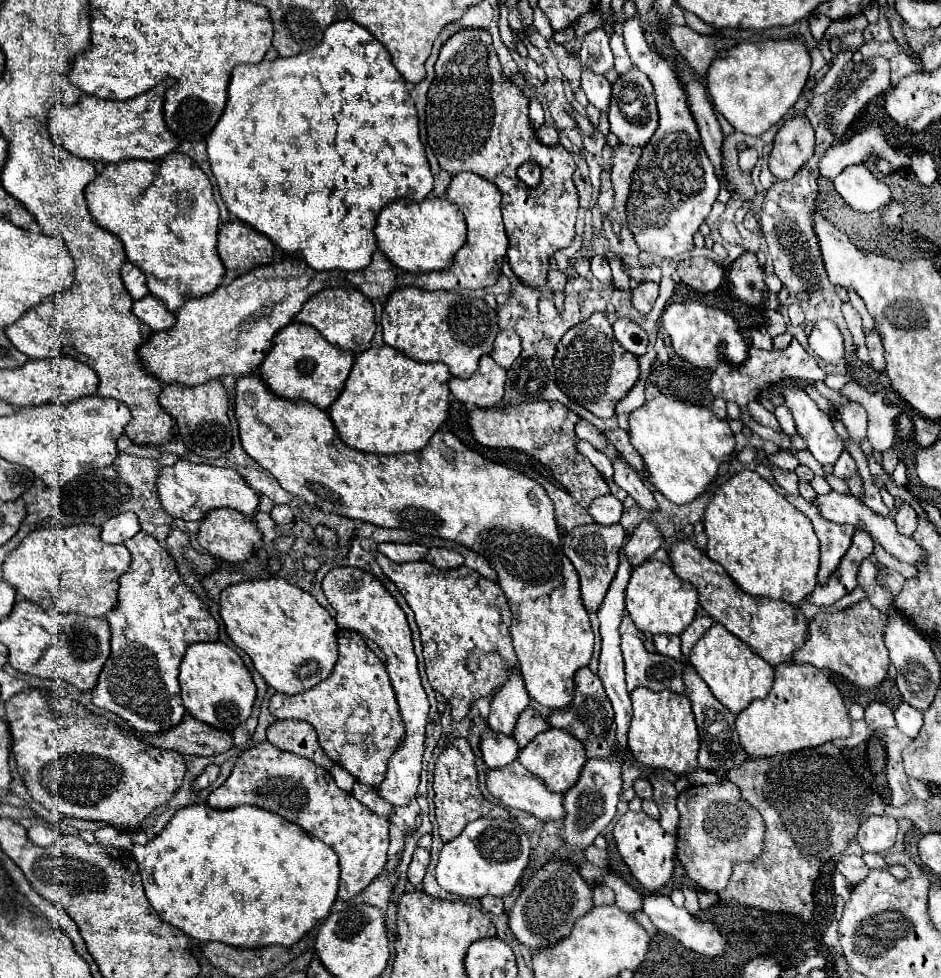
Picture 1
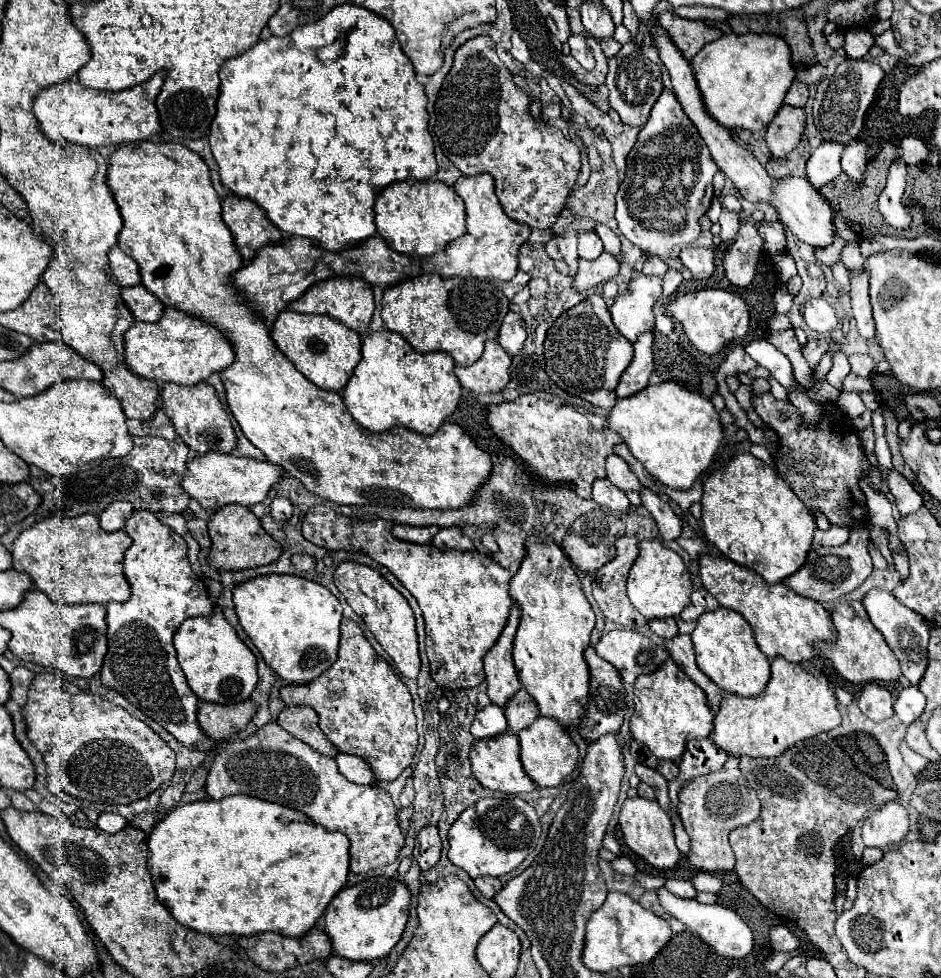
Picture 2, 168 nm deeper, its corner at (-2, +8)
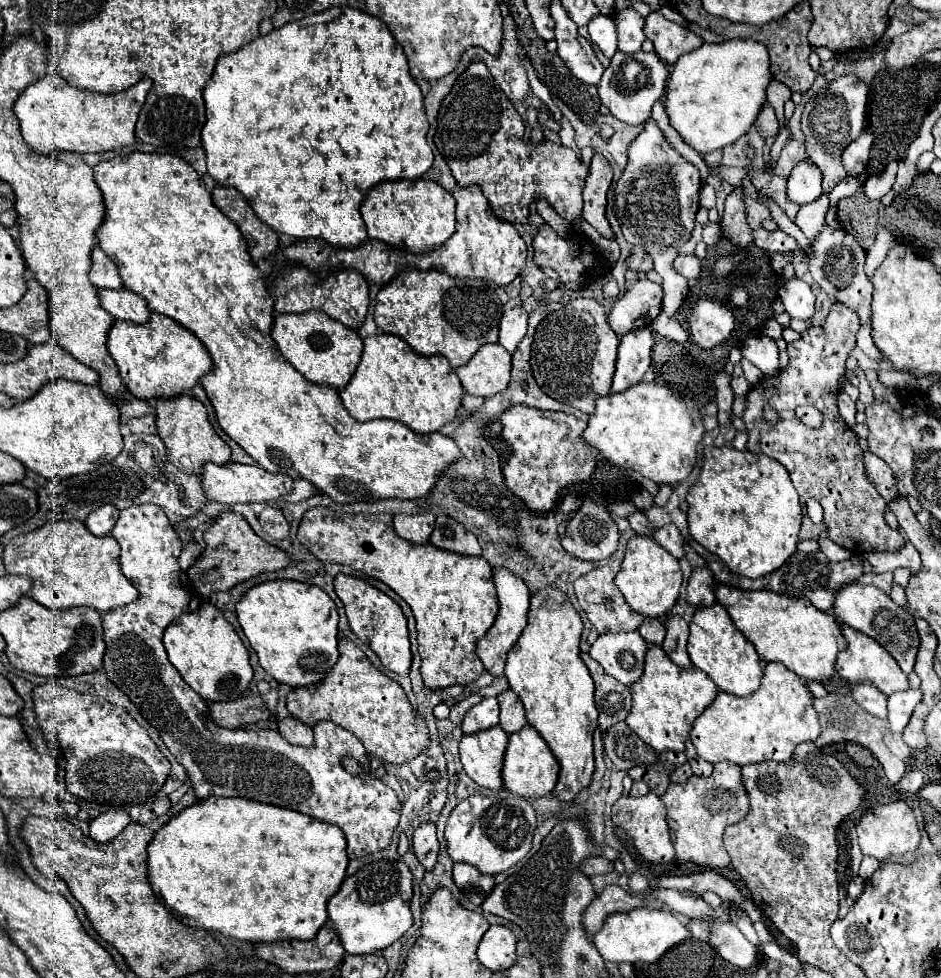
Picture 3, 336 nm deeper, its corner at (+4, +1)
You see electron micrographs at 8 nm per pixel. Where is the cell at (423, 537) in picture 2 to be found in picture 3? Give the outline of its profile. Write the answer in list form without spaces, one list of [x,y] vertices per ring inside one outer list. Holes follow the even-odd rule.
[[[397,514],[393,520],[395,532],[411,544],[427,544],[433,532],[433,514]]]

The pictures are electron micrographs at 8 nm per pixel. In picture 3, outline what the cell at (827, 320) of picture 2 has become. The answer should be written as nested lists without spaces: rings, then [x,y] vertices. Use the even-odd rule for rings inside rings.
[[[781,280],[781,288],[779,288],[779,296],[785,304],[785,312],[791,318],[799,318],[799,320],[811,320],[815,316],[815,294],[811,292],[811,288],[799,280]]]

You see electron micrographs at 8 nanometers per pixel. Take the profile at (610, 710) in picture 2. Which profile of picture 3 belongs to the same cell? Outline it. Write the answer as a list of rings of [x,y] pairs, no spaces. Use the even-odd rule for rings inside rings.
[[[581,652],[581,660],[587,664],[595,682],[595,706],[599,710],[599,730],[607,732],[615,722],[623,722],[631,708],[631,690],[605,674],[605,670],[589,656]]]

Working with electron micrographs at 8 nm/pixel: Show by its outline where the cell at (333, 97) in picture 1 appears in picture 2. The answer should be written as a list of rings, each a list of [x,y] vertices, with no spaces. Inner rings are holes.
[[[337,5],[333,7],[323,19],[297,27],[285,37],[271,35],[269,39],[261,39],[251,49],[247,49],[243,55],[237,55],[233,59],[227,59],[219,69],[219,97],[217,97],[217,115],[211,123],[209,131],[209,143],[213,157],[219,165],[219,177],[221,183],[239,197],[249,197],[255,201],[267,217],[281,229],[291,235],[301,235],[313,241],[319,241],[319,247],[325,247],[325,251],[343,251],[345,247],[353,247],[361,241],[365,241],[369,235],[375,235],[375,197],[379,189],[385,189],[393,181],[405,181],[405,179],[417,179],[425,181],[427,177],[433,179],[437,173],[435,153],[433,153],[433,139],[427,131],[429,115],[427,115],[427,95],[423,91],[423,85],[415,79],[415,69],[409,57],[405,57],[393,25],[373,11],[367,11],[357,5]]]

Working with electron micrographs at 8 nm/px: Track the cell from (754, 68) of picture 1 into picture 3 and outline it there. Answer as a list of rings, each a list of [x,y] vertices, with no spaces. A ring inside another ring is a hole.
[[[727,40],[721,44],[703,44],[701,48],[683,54],[671,70],[665,110],[671,126],[683,136],[683,140],[697,152],[711,152],[733,144],[737,138],[745,136],[755,124],[759,110],[767,102],[767,88],[771,84],[771,64],[767,58],[767,48],[755,40]]]

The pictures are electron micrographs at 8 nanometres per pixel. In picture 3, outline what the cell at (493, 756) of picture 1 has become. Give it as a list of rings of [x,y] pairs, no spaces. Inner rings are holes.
[[[483,698],[477,706],[473,706],[463,718],[463,734],[475,734],[481,730],[489,730],[499,724],[499,704],[497,698]]]

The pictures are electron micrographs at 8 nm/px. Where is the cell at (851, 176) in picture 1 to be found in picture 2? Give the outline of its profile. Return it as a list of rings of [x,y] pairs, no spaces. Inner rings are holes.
[[[861,141],[849,143],[843,149],[843,155],[841,155],[841,167],[843,167],[843,171],[849,177],[853,177],[853,179],[859,181],[863,177],[865,165],[867,165],[867,145],[861,143]]]

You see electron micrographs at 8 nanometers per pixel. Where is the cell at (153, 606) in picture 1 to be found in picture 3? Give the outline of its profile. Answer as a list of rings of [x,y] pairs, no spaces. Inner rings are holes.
[[[141,504],[121,510],[121,516],[111,530],[111,536],[121,546],[121,570],[123,574],[133,580],[133,586],[139,590],[139,598],[123,608],[113,608],[103,614],[103,632],[105,632],[105,656],[103,656],[103,668],[107,672],[107,678],[125,692],[125,696],[139,708],[141,716],[155,726],[171,754],[177,758],[177,762],[187,770],[195,796],[199,800],[205,800],[209,796],[239,796],[247,800],[257,800],[265,804],[273,804],[279,808],[289,808],[301,814],[307,814],[309,818],[335,824],[343,830],[347,838],[347,854],[349,858],[363,858],[367,854],[375,854],[379,850],[385,850],[391,844],[393,832],[399,824],[399,812],[401,802],[395,796],[395,792],[385,786],[381,780],[351,776],[341,768],[341,760],[345,756],[357,758],[361,764],[369,766],[367,752],[359,738],[355,738],[351,732],[343,730],[341,726],[333,722],[319,722],[315,724],[315,748],[307,750],[301,746],[289,744],[277,730],[227,730],[219,728],[219,748],[217,748],[217,724],[209,720],[207,702],[199,698],[197,692],[193,692],[185,680],[179,676],[175,666],[169,662],[163,646],[163,632],[165,628],[177,620],[181,614],[185,614],[189,608],[191,612],[199,608],[199,596],[191,588],[185,572],[179,568],[177,558],[181,554],[181,540],[175,534],[173,526],[169,524],[165,512],[155,504]]]

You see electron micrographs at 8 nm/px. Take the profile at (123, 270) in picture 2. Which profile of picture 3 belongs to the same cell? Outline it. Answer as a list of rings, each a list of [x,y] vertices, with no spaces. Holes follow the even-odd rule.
[[[99,246],[93,248],[91,260],[93,260],[93,266],[91,266],[91,272],[89,272],[89,280],[99,290],[103,290],[103,288],[119,290],[119,288],[123,288],[123,282],[119,278],[119,272],[117,272],[115,262],[107,254],[103,254],[103,250]]]

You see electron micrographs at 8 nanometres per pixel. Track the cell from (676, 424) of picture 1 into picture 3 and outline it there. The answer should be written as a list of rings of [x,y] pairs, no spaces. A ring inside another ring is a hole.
[[[639,382],[625,392],[599,398],[583,438],[615,466],[633,468],[663,486],[679,484],[691,474],[703,434],[703,414],[697,404],[673,396],[669,388],[656,382]]]

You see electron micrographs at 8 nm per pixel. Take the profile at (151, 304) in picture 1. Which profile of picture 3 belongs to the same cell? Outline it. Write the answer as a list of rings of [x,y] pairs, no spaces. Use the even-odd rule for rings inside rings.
[[[123,288],[123,290],[101,290],[99,298],[101,298],[101,306],[117,320],[129,320],[135,324],[145,324],[151,316],[147,302],[139,294],[135,294],[127,288]]]

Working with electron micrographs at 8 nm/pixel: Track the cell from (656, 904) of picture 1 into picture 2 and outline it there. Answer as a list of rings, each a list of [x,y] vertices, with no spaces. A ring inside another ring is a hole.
[[[661,887],[661,889],[657,891],[657,895],[659,895],[661,905],[663,905],[675,919],[679,919],[681,923],[685,923],[691,933],[697,933],[705,943],[709,943],[715,953],[719,953],[719,955],[723,955],[723,957],[731,957],[731,959],[741,959],[741,957],[745,957],[745,955],[753,949],[753,933],[751,933],[749,925],[747,925],[735,911],[725,909],[725,907],[721,907],[721,905],[717,905],[717,903],[713,903],[713,905],[703,905],[703,903],[699,903],[699,901],[695,901],[695,899],[675,897],[675,895],[671,895],[665,887]]]

